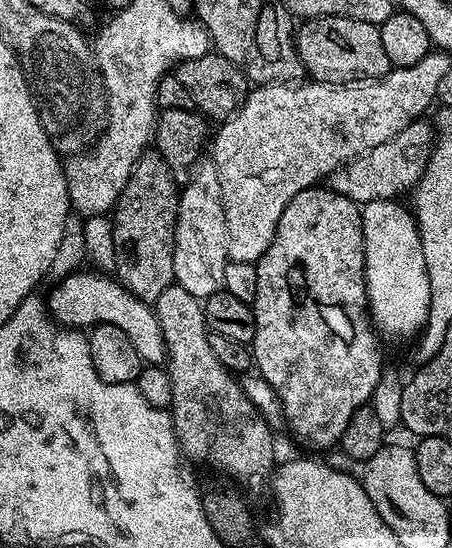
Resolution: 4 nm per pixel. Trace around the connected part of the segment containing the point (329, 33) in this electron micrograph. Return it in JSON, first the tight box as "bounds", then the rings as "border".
{"bounds":[296,17,391,81],"border":[[[315,17],[296,30],[297,54],[305,65],[306,74],[313,81],[368,81],[384,77],[391,66],[387,51],[383,51],[380,28],[359,19],[346,17]]]}

